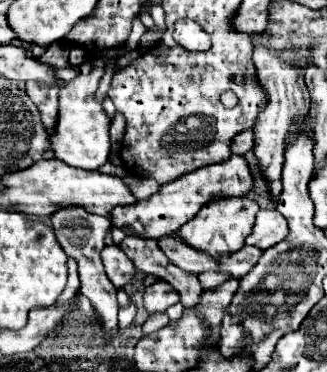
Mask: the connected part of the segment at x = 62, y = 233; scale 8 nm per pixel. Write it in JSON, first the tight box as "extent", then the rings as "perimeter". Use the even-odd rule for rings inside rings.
{"extent":[50,208,118,334],"perimeter":[[[62,208],[56,214],[52,214],[50,220],[52,220],[52,228],[54,228],[54,234],[56,234],[60,246],[78,264],[78,274],[80,274],[80,280],[82,280],[80,292],[92,302],[94,310],[102,318],[104,332],[116,334],[118,332],[116,288],[108,280],[108,276],[104,272],[104,266],[102,266],[102,260],[100,260],[100,250],[104,248],[104,236],[106,236],[108,228],[112,226],[110,220],[102,218],[102,216],[96,216],[96,214],[88,214],[84,208]]]}

